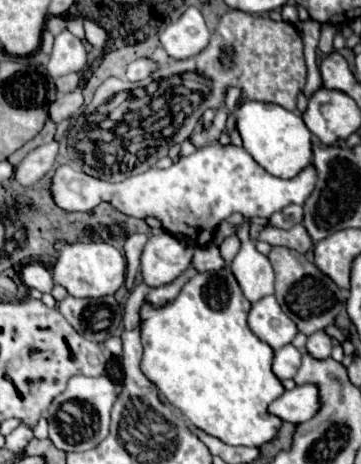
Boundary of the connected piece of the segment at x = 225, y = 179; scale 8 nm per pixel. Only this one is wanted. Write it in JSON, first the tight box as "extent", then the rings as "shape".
{"extent":[53,144,317,244],"shape":[[[209,144],[209,146],[201,146],[197,148],[191,156],[183,156],[179,158],[177,164],[173,164],[167,170],[159,170],[159,168],[149,168],[147,172],[137,174],[137,176],[125,176],[121,182],[111,184],[111,182],[87,176],[83,170],[77,170],[77,166],[73,164],[65,164],[59,166],[55,176],[53,176],[53,198],[57,202],[57,206],[61,206],[63,210],[71,210],[71,212],[87,212],[93,210],[99,202],[107,200],[111,202],[119,212],[135,216],[135,218],[147,218],[147,216],[155,216],[163,222],[163,228],[167,232],[173,234],[183,234],[187,238],[191,238],[195,244],[207,244],[217,228],[217,224],[221,224],[229,214],[239,212],[245,218],[253,218],[253,216],[271,216],[277,210],[283,210],[289,204],[303,204],[309,194],[313,192],[313,186],[317,182],[317,172],[315,166],[309,164],[305,170],[301,170],[301,174],[297,174],[297,178],[289,178],[289,180],[281,180],[275,178],[273,174],[269,174],[267,170],[263,170],[241,146],[235,144]]]}

